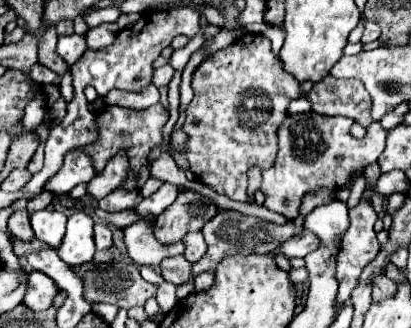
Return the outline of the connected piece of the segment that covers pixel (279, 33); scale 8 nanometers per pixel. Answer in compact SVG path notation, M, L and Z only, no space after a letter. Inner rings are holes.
M261 22L261 24L249 24L245 28L249 32L259 32L263 36L267 36L271 40L271 44L273 44L273 54L279 58L279 52L281 52L281 48L285 44L285 32L281 28L269 28L269 24L265 24L265 22Z

